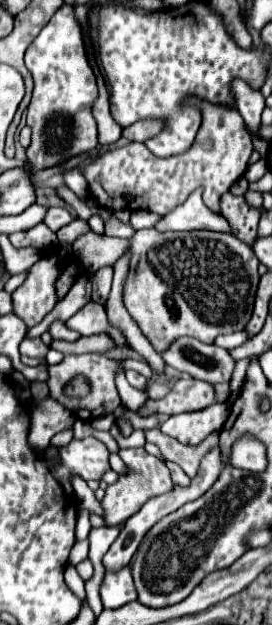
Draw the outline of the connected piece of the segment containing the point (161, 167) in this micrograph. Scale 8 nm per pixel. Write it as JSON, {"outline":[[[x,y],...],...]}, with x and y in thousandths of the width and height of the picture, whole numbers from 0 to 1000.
{"outline":[[[717,152],[688,154],[680,162],[691,168],[717,168],[746,184],[724,226],[688,245],[585,254],[526,229],[478,227],[445,238],[357,251],[335,264],[313,267],[305,280],[320,283],[335,315],[349,315],[371,331],[393,331],[408,338],[533,334],[614,344],[651,328],[688,322],[724,299],[739,299],[754,328],[783,338],[805,338],[813,312],[908,270],[908,258],[930,242],[923,213],[864,171],[790,168]]]}

